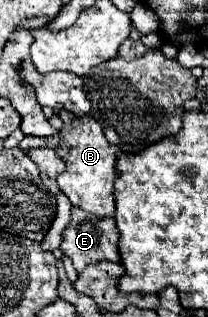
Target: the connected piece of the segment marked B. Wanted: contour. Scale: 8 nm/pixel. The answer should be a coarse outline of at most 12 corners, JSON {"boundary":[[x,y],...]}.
{"boundary":[[62,109],[60,191],[114,215],[116,145],[92,117]]}

